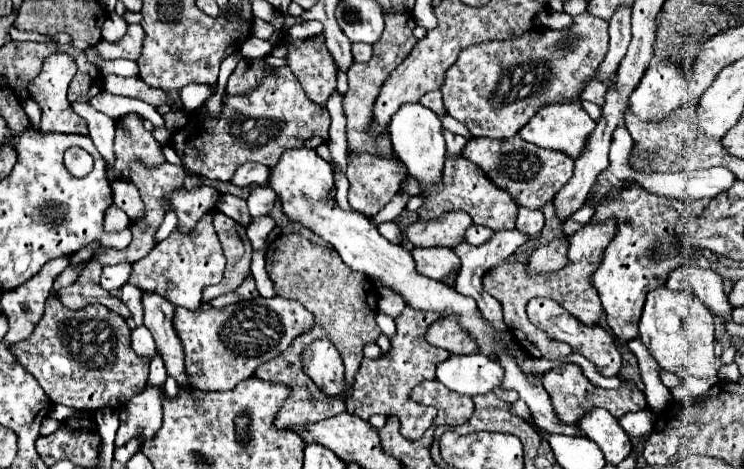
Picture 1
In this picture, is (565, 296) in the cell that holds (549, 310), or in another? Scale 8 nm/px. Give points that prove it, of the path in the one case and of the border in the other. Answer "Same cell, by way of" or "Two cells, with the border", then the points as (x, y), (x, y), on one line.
Two cells, with the border (551, 338), (547, 337), (545, 332), (536, 328), (529, 321), (526, 308), (531, 299), (537, 297), (552, 299), (580, 321)

